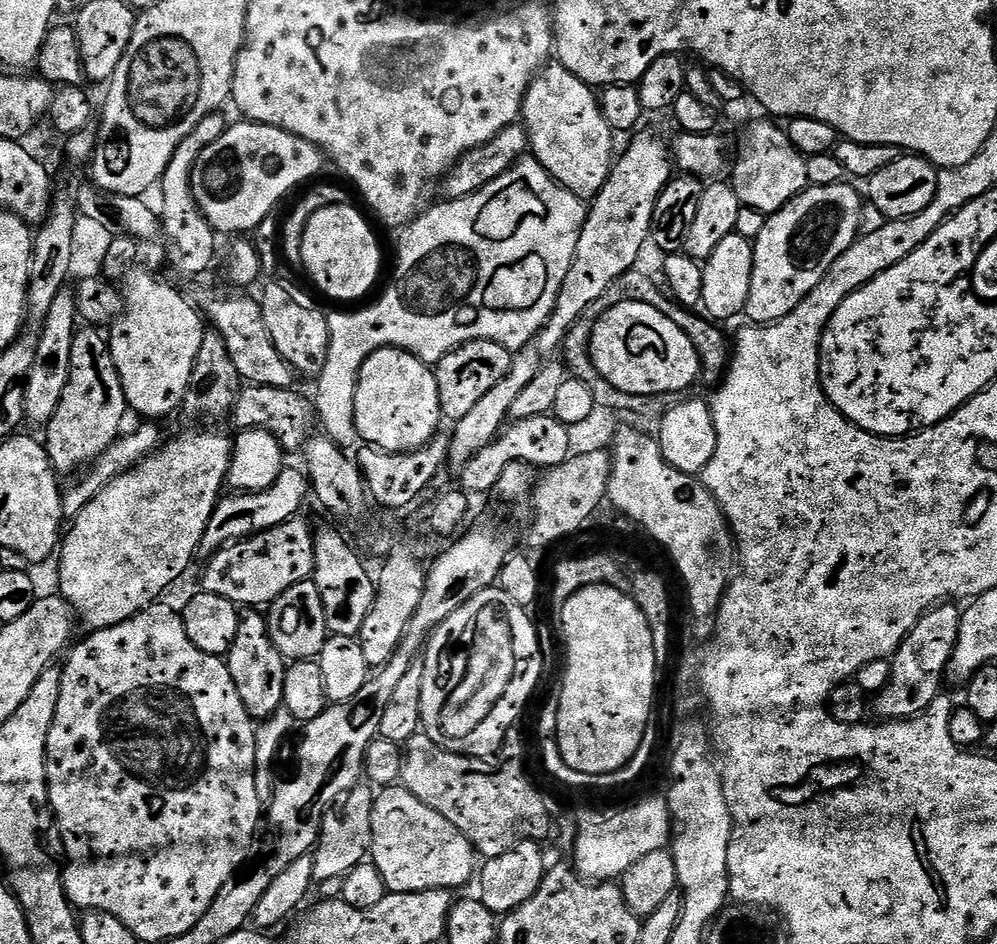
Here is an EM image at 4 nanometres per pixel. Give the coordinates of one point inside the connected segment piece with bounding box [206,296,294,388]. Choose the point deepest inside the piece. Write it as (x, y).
(238, 320)

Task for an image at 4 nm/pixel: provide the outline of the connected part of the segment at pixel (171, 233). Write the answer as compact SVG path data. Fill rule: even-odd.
M223 115L207 116L190 132L188 137L170 158L170 166L166 166L164 176L158 185L158 193L164 201L158 204L158 215L162 221L162 240L168 243L168 260L176 272L184 276L200 276L212 264L216 256L216 240L218 233L204 220L204 215L196 207L192 194L192 171L198 158L218 138L222 138L226 127Z

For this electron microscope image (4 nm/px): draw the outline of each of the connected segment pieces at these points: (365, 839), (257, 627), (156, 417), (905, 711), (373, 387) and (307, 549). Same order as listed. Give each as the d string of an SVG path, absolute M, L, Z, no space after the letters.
M357 786L340 801L331 814L325 816L320 827L320 839L314 849L315 879L343 881L359 864L365 863L372 842L372 801L371 787Z
M248 610L241 615L238 634L234 646L228 651L226 663L246 710L252 715L253 721L263 722L283 709L286 661L270 638L267 619L256 612L259 611Z
M130 271L126 277L126 283L123 285L122 295L124 298L124 310L120 313L119 318L111 325L110 331L112 331L112 336L110 332L110 335L107 337L108 348L112 351L114 366L118 370L118 378L122 382L122 390L124 391L124 397L126 398L129 409L133 413L136 411L138 415L144 416L140 418L147 418L152 422L160 422L163 416L168 416L171 412L177 411L179 413L181 411L184 399L186 398L186 390L190 386L190 374L194 374L194 362L198 358L198 350L202 350L202 338L206 331L206 320L201 313L200 316L196 313L195 306L174 285L167 284L164 280L159 280L152 272Z
M945 602L916 623L914 630L910 630L910 634L901 642L895 656L891 657L892 678L875 697L875 715L877 712L888 720L912 720L935 702L940 687L946 684L948 663L958 642L961 615L961 609L955 603Z
M400 348L376 352L360 371L354 394L354 422L361 441L381 452L405 454L429 447L435 441L432 439L435 438L440 424L442 425L435 371L423 364L413 352L404 352Z
M304 518L287 520L282 526L260 532L257 536L249 536L247 540L237 540L221 548L207 563L204 568L203 591L218 594L218 598L226 598L237 606L271 606L279 596L286 594L286 590L311 577L314 571L314 532L313 529L308 529Z

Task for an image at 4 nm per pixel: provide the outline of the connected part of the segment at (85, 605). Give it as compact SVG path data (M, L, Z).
M184 432L169 444L168 441L161 443L129 472L110 481L74 517L58 548L58 592L79 623L81 620L88 630L95 630L126 622L143 608L157 603L163 597L160 595L191 566L192 559L200 552L210 518L222 499L220 491L225 491L233 449L233 437L224 432Z

